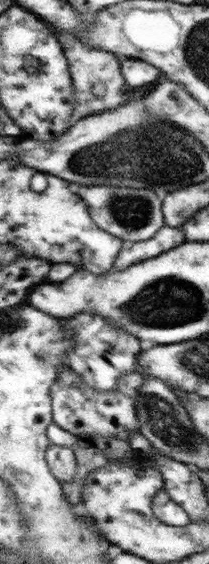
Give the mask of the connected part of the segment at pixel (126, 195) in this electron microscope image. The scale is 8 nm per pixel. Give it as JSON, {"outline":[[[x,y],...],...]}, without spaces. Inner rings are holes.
{"outline":[[[80,184],[74,187],[76,193],[88,205],[96,225],[120,237],[127,246],[154,238],[154,235],[167,225],[163,214],[163,199],[154,189]]]}

